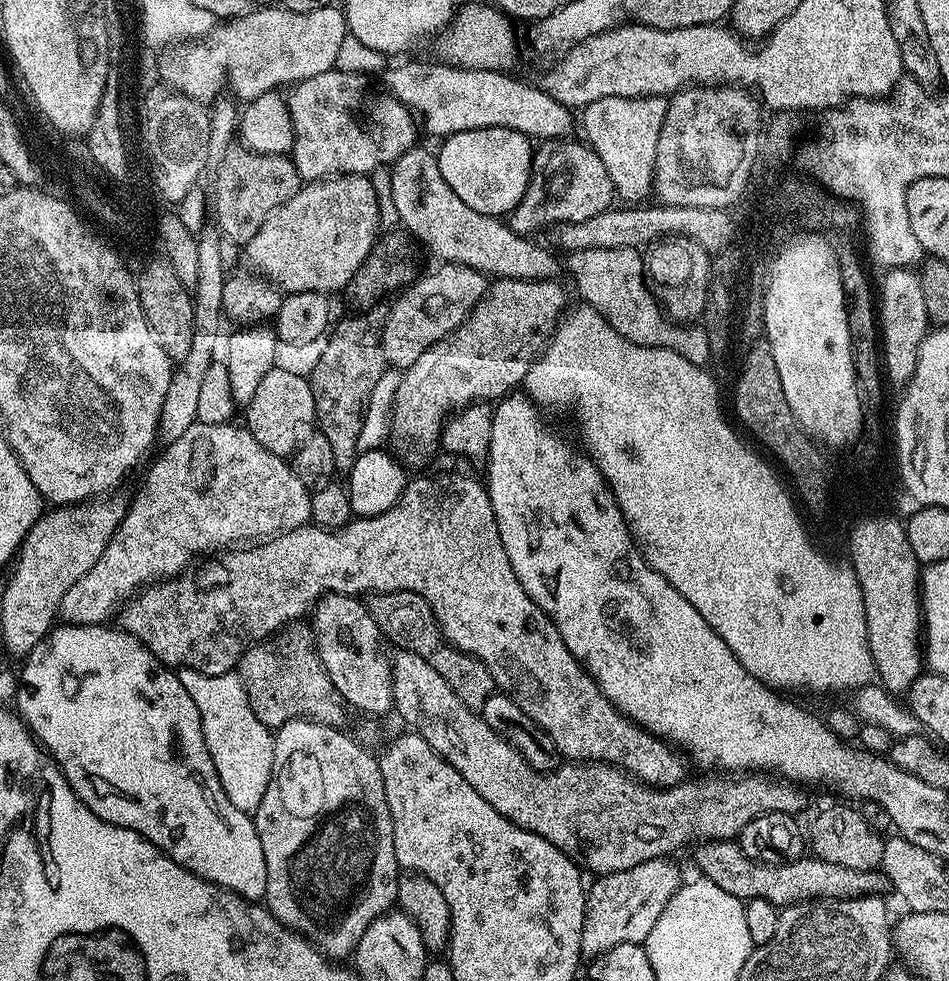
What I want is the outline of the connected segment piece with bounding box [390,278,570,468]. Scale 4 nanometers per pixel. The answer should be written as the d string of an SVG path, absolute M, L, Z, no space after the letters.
M499 278L493 279L488 285L488 291L483 298L472 308L468 313L468 317L452 331L446 338L442 338L434 346L430 346L422 354L418 354L418 358L409 367L403 369L400 381L396 384L396 393L392 396L392 446L391 451L394 453L396 460L401 465L409 466L413 464L414 467L420 468L428 459L431 458L435 452L438 452L438 445L440 442L440 431L444 428L444 422L454 412L459 412L461 408L465 408L467 404L474 404L477 402L496 402L501 398L509 395L513 391L512 388L523 381L530 366L536 361L537 356L544 351L544 345L552 338L553 332L556 330L556 325L559 324L562 313L569 307L570 301L568 296L564 293L564 288L560 282L556 280L501 280Z

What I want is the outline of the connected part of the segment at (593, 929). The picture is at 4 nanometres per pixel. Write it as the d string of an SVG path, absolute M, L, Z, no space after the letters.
M672 858L647 860L638 866L621 872L610 872L605 876L596 876L593 884L589 883L584 897L584 921L582 922L582 940L580 942L580 955L584 958L601 956L619 944L643 944L658 914L662 912L666 902L677 892L682 883L680 868Z

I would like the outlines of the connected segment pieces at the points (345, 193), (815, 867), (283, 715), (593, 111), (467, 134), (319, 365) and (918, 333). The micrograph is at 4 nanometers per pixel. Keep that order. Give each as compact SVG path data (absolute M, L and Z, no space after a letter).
M338 176L303 185L294 197L274 210L263 220L258 233L248 240L242 250L242 262L253 275L269 281L277 289L290 292L332 293L347 287L353 274L367 258L380 230L380 211L372 181L365 176Z
M705 840L697 843L696 864L701 868L703 879L722 886L726 894L734 894L742 901L766 898L771 904L787 906L799 904L801 900L819 898L843 899L859 894L876 894L885 886L886 880L879 871L847 868L829 860L801 858L787 864L767 864L755 860L741 850L739 843L732 840Z
M284 630L273 642L257 642L245 647L240 656L238 675L248 695L252 712L270 730L291 720L316 720L320 724L343 725L346 705L334 682L326 674L311 635Z
M635 96L634 98L602 98L598 102L590 102L582 109L584 116L584 136L589 148L593 148L602 158L602 166L606 166L606 174L610 174L615 195L624 202L644 202L654 188L656 170L656 147L658 134L662 130L664 115L668 109L668 100L663 96Z
M504 128L466 130L454 133L443 141L436 161L440 176L478 214L507 217L522 202L532 173L534 144L522 133Z
M364 316L346 318L333 327L331 334L327 337L325 344L316 364L309 371L309 384L311 394L314 396L315 406L315 425L318 432L326 438L332 451L332 458L335 471L346 474L352 468L356 461L360 446L360 434L364 424L364 408L366 402L374 388L379 382L386 361L384 359L384 350L380 345L380 337L377 325L373 325L371 320Z
M890 268L883 273L884 281L878 284L878 327L879 339L882 341L882 368L897 386L907 384L914 372L918 360L918 350L922 346L925 336L930 331L926 302L922 295L922 282L919 275L912 268Z

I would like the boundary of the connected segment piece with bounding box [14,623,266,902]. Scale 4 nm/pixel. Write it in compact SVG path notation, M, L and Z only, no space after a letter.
M66 624L53 627L41 638L37 645L23 661L24 669L19 669L19 688L14 701L14 708L22 717L37 741L46 749L55 763L60 765L68 785L76 791L76 797L91 812L98 814L111 824L134 830L164 855L178 862L195 876L217 884L219 888L238 894L243 900L263 901L266 894L266 854L262 854L262 842L256 833L256 821L249 813L238 810L230 798L226 798L226 790L222 790L222 782L216 773L214 762L210 758L210 750L206 750L206 738L202 734L202 722L198 714L198 706L194 706L194 698L186 694L186 686L182 686L179 675L167 664L162 663L138 638L125 632L119 626L104 624Z

